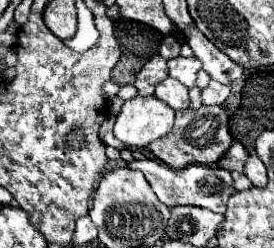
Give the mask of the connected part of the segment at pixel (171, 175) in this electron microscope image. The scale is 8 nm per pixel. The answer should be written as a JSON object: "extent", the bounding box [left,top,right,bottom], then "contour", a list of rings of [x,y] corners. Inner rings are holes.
{"extent":[128,159,236,213],"contour":[[[142,159],[142,161],[132,161],[128,167],[142,171],[146,181],[152,185],[152,191],[156,193],[156,197],[168,207],[196,205],[196,207],[210,209],[214,213],[226,213],[226,203],[228,203],[230,195],[236,191],[230,171],[222,169],[220,165],[192,163],[186,169],[178,171],[178,169],[172,169],[172,167],[164,165],[164,163],[160,163],[158,159]]]}

